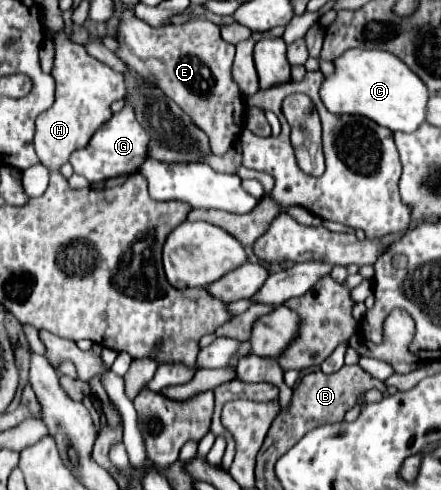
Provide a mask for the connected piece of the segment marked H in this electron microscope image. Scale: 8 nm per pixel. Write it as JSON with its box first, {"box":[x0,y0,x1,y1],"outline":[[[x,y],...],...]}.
{"box":[35,30,125,168],"outline":[[[63,30],[47,34],[47,40],[55,46],[55,62],[51,76],[55,78],[55,104],[37,116],[35,152],[43,166],[61,168],[69,162],[71,152],[89,144],[91,136],[111,118],[111,102],[125,96],[123,76],[111,66],[95,60],[85,52],[81,44],[75,44]]]}

